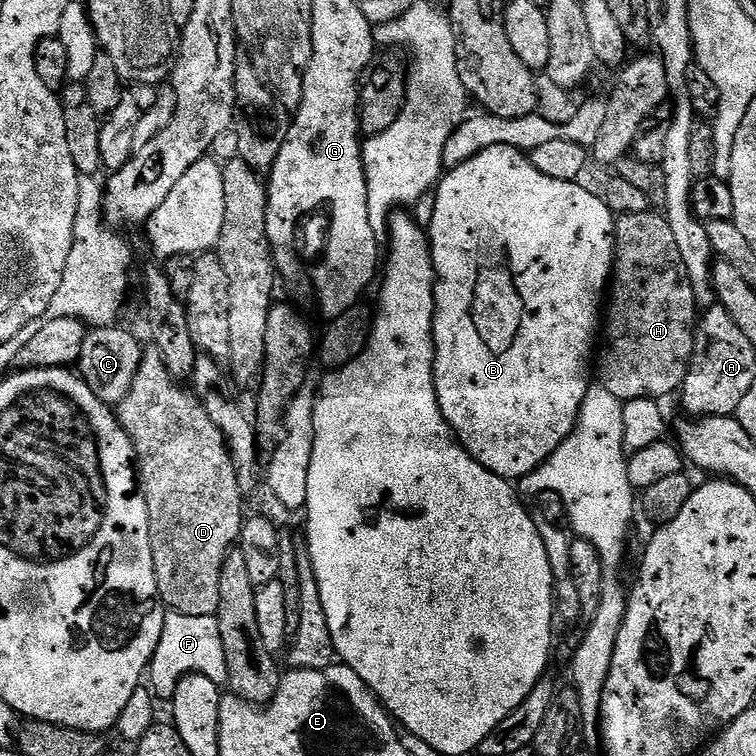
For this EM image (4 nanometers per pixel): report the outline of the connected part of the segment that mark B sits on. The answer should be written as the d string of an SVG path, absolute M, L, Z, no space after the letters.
M507 144L490 146L482 150L482 154L474 154L474 158L462 162L462 166L445 171L434 192L436 205L432 208L430 247L432 265L436 271L436 313L432 333L436 343L434 382L438 406L460 445L479 464L486 466L486 470L509 482L518 482L524 476L529 476L535 468L548 461L558 446L562 446L564 439L574 430L590 387L588 371L594 368L594 349L598 344L598 329L602 324L602 305L612 275L614 217L603 195L596 193L595 196L582 185L580 182L558 181L547 177L533 166L521 149L511 148Z

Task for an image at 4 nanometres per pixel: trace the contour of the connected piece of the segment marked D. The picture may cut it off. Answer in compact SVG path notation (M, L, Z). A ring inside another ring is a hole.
M145 351L131 390L119 402L118 419L142 461L142 487L150 518L150 550L154 554L160 600L165 609L190 618L202 618L215 616L218 610L218 581L228 553L237 547L243 530L246 496L238 486L232 452L222 430L218 430L195 391L185 388L170 374L159 352Z

